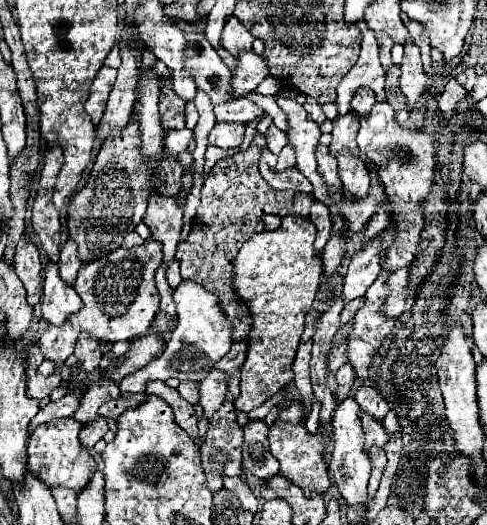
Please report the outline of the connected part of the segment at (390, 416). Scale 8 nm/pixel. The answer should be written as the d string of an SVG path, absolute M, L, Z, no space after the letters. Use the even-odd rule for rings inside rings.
M390 410L390 412L384 416L382 424L384 424L384 428L386 428L388 436L392 438L392 434L394 434L394 432L400 428L400 422L398 422L398 416L396 416L396 410Z

